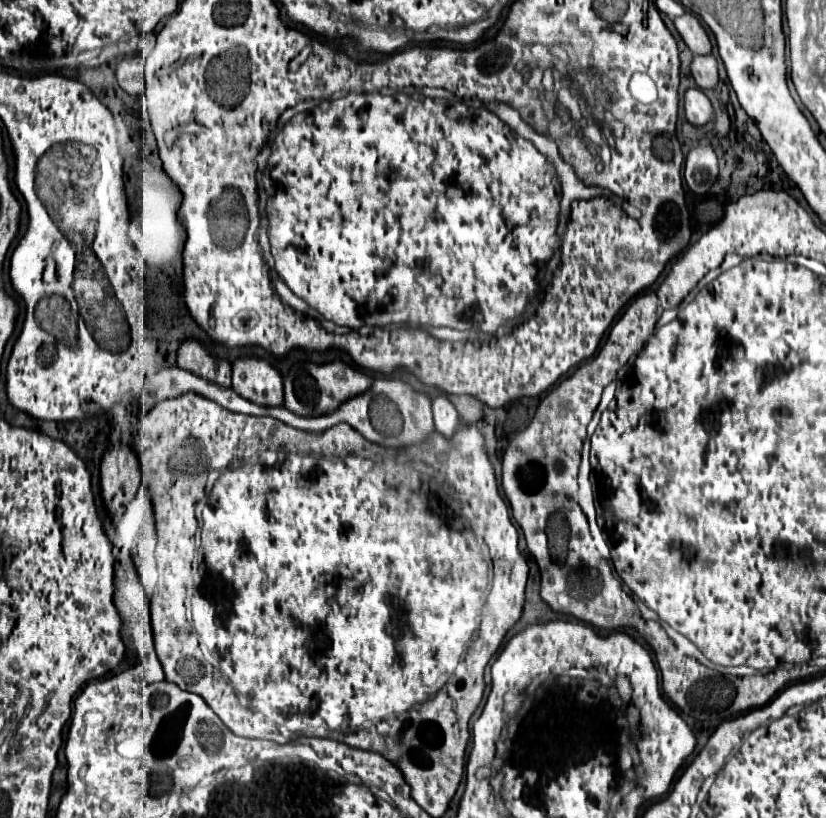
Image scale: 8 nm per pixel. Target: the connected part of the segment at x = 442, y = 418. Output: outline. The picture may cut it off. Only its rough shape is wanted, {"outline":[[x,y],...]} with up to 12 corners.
{"outline":[[444,393],[432,399],[436,429],[450,437],[458,413]]}

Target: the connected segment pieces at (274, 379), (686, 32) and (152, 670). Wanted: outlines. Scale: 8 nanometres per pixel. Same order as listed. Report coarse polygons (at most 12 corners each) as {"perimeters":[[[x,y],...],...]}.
{"perimeters":[[[252,355],[232,363],[232,387],[260,405],[282,405],[282,375]],[[684,11],[674,27],[692,53],[710,53],[696,15]],[[154,655],[146,671],[148,683],[164,679],[162,667]]]}

